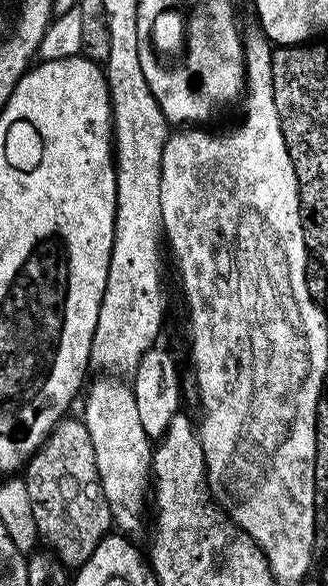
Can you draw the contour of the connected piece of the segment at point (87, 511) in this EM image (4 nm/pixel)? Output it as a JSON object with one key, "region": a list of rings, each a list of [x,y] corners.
{"region":[[[73,418],[62,419],[45,438],[44,445],[25,464],[23,478],[31,496],[40,542],[66,567],[79,569],[91,557],[91,553],[95,553],[95,545],[110,534],[114,521],[107,497],[103,497],[91,433],[87,433],[84,421]]]}

